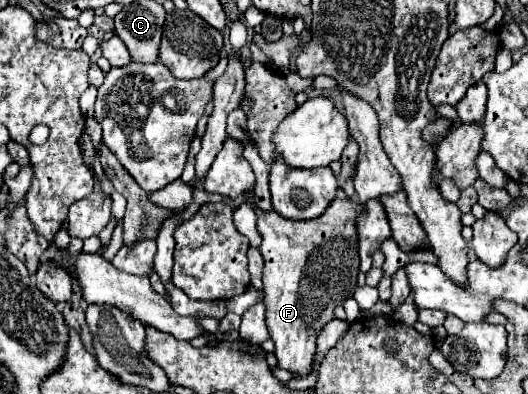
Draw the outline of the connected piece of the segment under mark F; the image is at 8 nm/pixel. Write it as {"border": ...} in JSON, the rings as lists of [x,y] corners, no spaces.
{"border":[[[335,198],[323,216],[305,222],[287,220],[273,210],[261,212],[255,208],[257,228],[263,236],[259,250],[265,258],[263,302],[267,306],[267,328],[275,342],[279,368],[297,372],[297,376],[311,372],[319,332],[333,320],[333,310],[353,296],[359,274],[359,238],[355,220],[361,212],[363,204],[347,198]]]}

